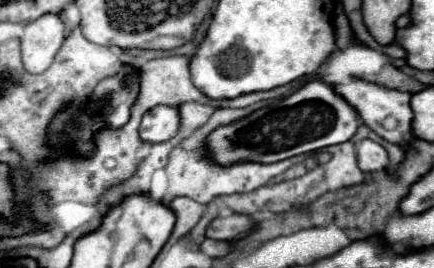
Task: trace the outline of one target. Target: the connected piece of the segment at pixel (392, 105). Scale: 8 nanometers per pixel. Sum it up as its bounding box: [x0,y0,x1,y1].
[334,79,412,145]

